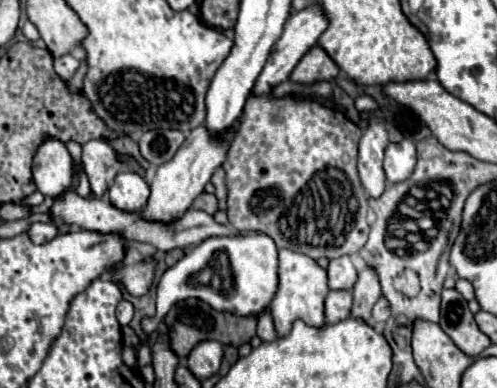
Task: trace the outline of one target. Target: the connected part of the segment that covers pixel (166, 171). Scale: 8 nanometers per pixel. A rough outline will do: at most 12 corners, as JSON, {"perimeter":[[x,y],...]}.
{"perimeter":[[202,125],[150,181],[144,221],[178,221],[222,165],[236,125]]}

